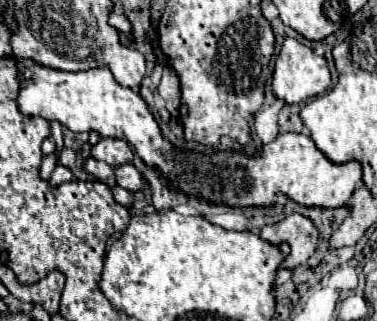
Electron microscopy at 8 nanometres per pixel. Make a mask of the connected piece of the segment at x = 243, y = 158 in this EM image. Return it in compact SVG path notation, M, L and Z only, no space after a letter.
M27 59L17 61L23 75L17 97L21 113L39 115L49 121L55 119L71 131L95 131L101 137L125 139L145 165L157 169L171 189L181 191L187 197L243 209L273 207L279 195L285 195L303 207L335 209L343 207L361 185L361 165L357 161L345 165L331 163L315 147L313 139L303 133L277 135L271 143L265 143L257 155L245 151L201 153L181 149L163 137L145 99L129 87L121 87L107 67L67 73L41 67Z

